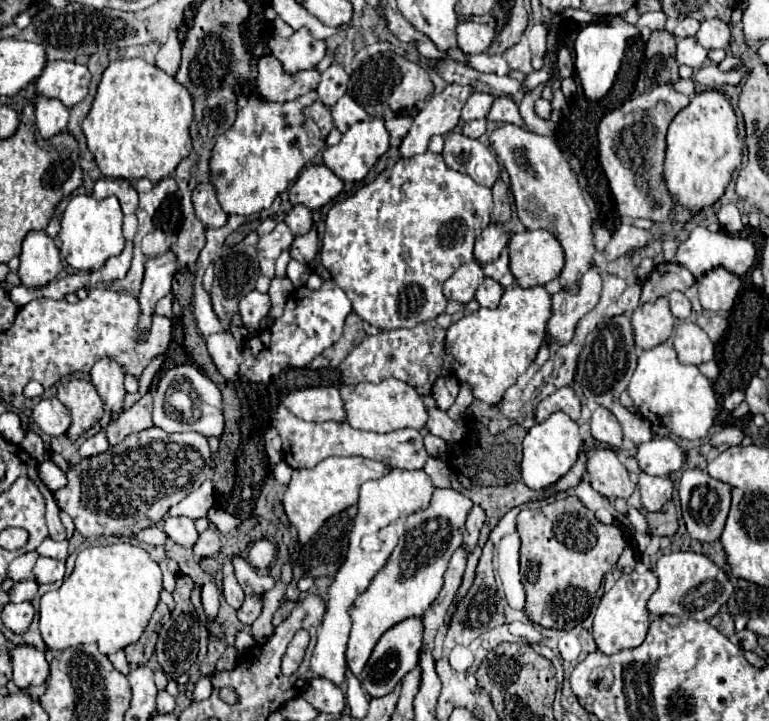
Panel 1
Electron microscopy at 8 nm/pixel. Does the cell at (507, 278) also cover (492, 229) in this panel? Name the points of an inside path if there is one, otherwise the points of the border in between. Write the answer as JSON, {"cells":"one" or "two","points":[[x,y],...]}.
{"cells":"two","points":[[483,267],[493,262],[493,260],[497,260],[497,258],[501,255],[501,252],[506,247],[508,247]]}

